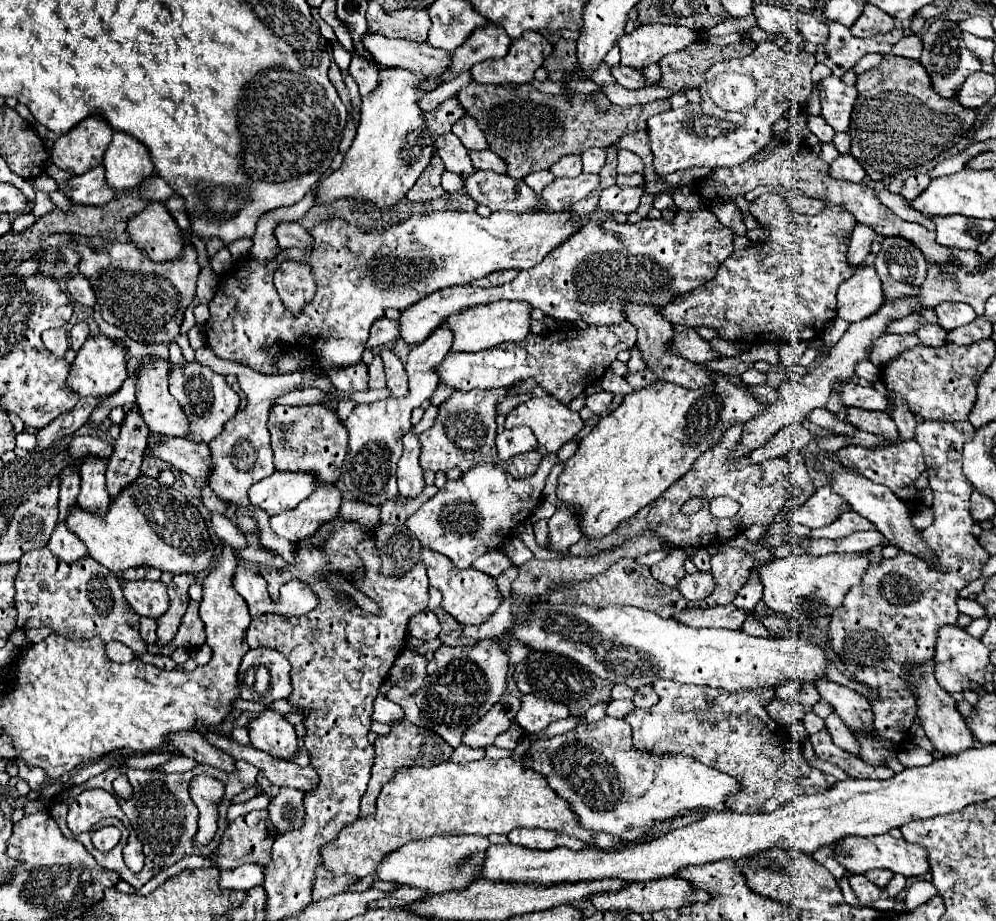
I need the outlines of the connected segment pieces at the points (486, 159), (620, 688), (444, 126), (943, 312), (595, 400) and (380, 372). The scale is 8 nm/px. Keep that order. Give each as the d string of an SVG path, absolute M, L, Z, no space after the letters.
M484 150L484 152L470 152L472 164L476 166L476 170L490 170L496 174L506 174L506 162L502 162L500 156L496 156L492 150Z
M616 684L612 688L612 699L633 699L635 690L627 686L626 684Z
M456 96L444 100L436 110L424 114L424 122L426 122L426 128L430 130L432 142L436 142L436 138L440 138L442 134L448 134L450 128L454 126L454 122L458 122L464 114L466 114L466 110L458 102Z
M944 302L938 308L934 308L936 316L938 316L938 324L944 330L954 330L958 326L966 326L976 318L976 312L972 310L972 306L968 304L952 304L952 302Z
M604 390L586 398L586 406L588 406L594 414L598 414L598 416L602 416L602 414L608 410L610 404L612 404L612 394L610 394L610 392L604 392Z
M376 354L372 364L368 366L370 370L370 380L368 380L368 386L370 388L386 388L386 378L384 378L384 364L382 364L382 358Z

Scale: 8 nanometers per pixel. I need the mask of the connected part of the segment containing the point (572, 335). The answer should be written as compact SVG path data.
M620 322L612 326L588 326L586 330L572 328L568 332L552 332L544 336L534 336L528 334L526 340L520 342L502 342L490 350L480 350L480 352L448 352L442 364L438 366L438 378L442 384L454 388L454 390L472 390L472 388L506 388L518 380L524 378L534 378L538 386L542 386L546 392L550 392L556 400L562 404L570 404L578 394L586 390L588 380L594 380L594 374L604 374L606 368L616 360L620 350L630 350L636 344L636 330L630 322Z

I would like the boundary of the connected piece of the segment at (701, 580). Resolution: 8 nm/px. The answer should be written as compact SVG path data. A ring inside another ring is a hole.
M696 572L686 576L678 584L678 592L688 600L688 602L702 602L708 598L714 590L714 578L708 572Z

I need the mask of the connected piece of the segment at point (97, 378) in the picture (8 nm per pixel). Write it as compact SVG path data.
M94 336L94 338L88 338L84 342L84 346L78 350L78 354L70 366L68 386L70 386L70 390L74 390L80 396L104 398L104 396L118 392L126 378L128 378L128 374L126 374L126 350L120 344L116 344L104 336Z

